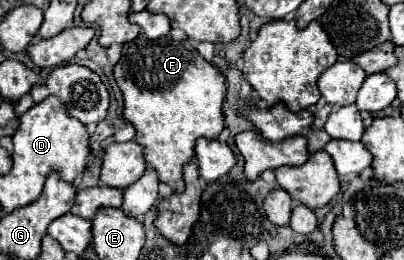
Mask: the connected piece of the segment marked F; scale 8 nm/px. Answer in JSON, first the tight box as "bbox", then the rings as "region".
{"bbox":[113,35,225,191],"region":[[[139,35],[137,39],[123,45],[121,59],[113,67],[113,75],[125,99],[123,117],[133,123],[137,131],[135,141],[143,147],[145,161],[157,171],[163,183],[171,185],[173,191],[183,191],[185,183],[181,171],[183,165],[193,157],[195,139],[215,139],[225,127],[221,111],[221,105],[225,101],[225,77],[211,63],[207,63],[187,41],[173,41],[167,37],[151,41],[145,35]]]}

